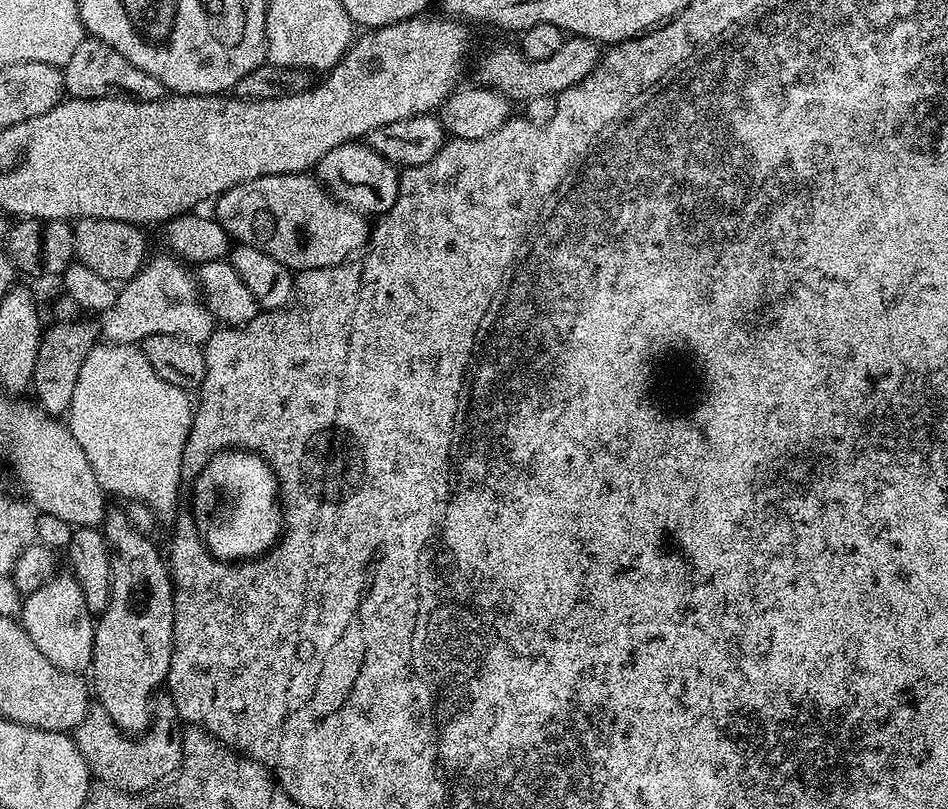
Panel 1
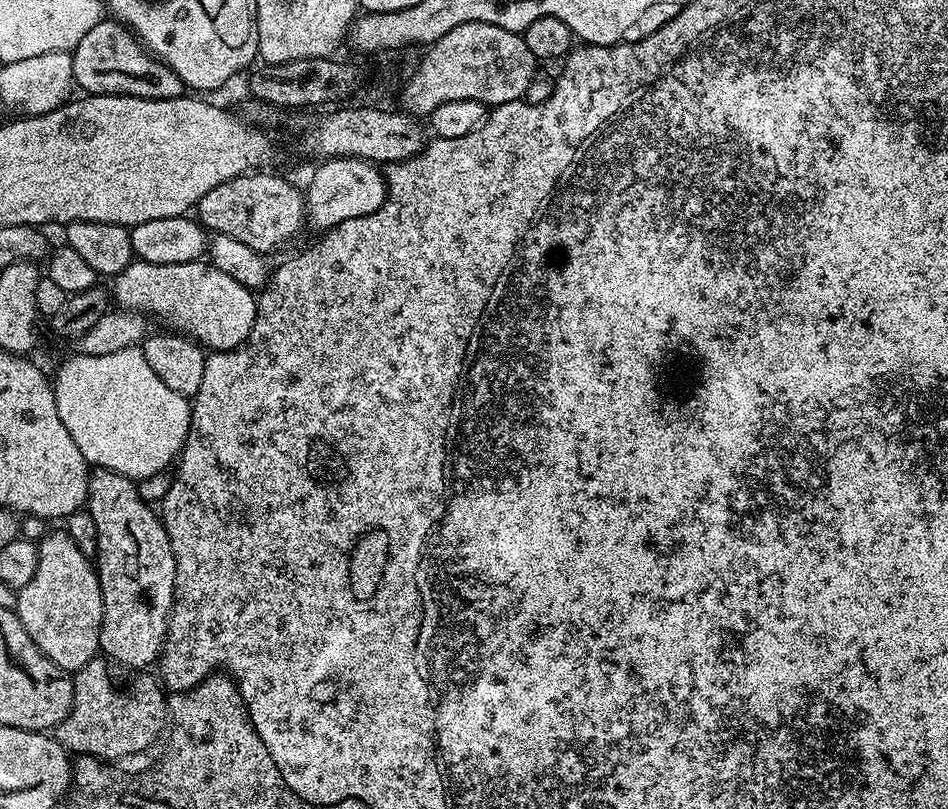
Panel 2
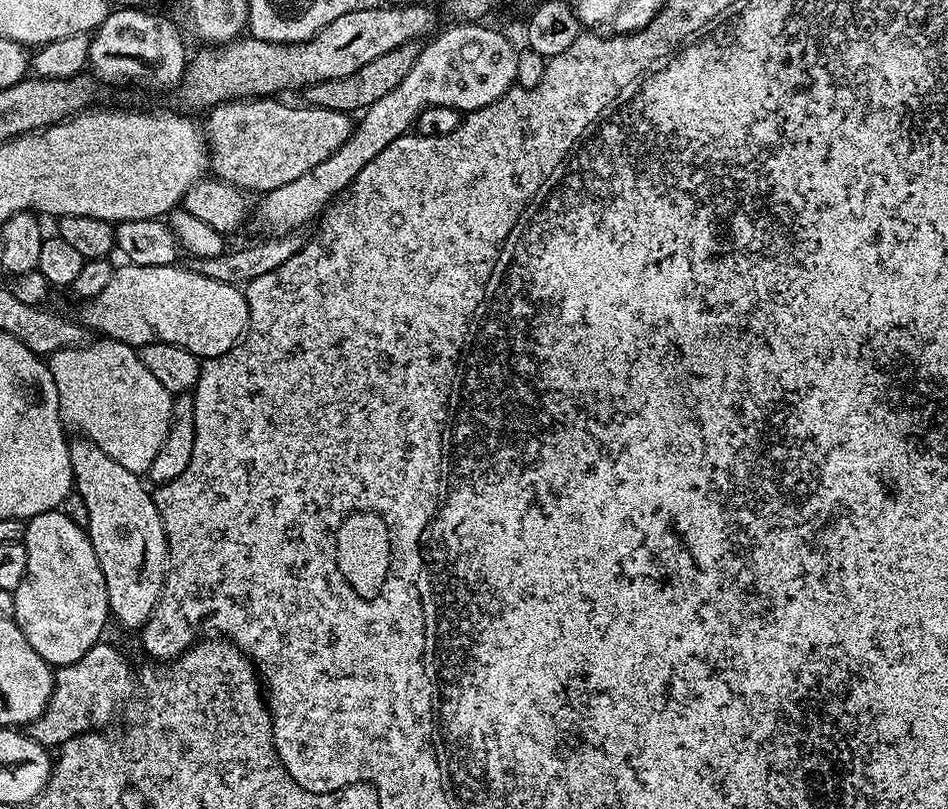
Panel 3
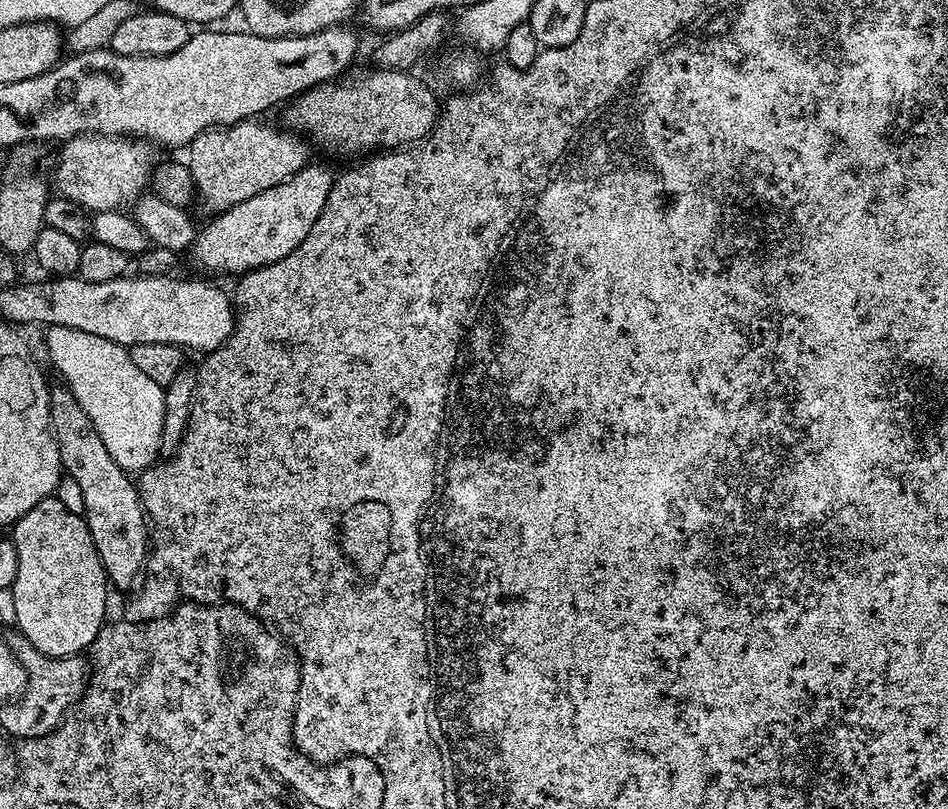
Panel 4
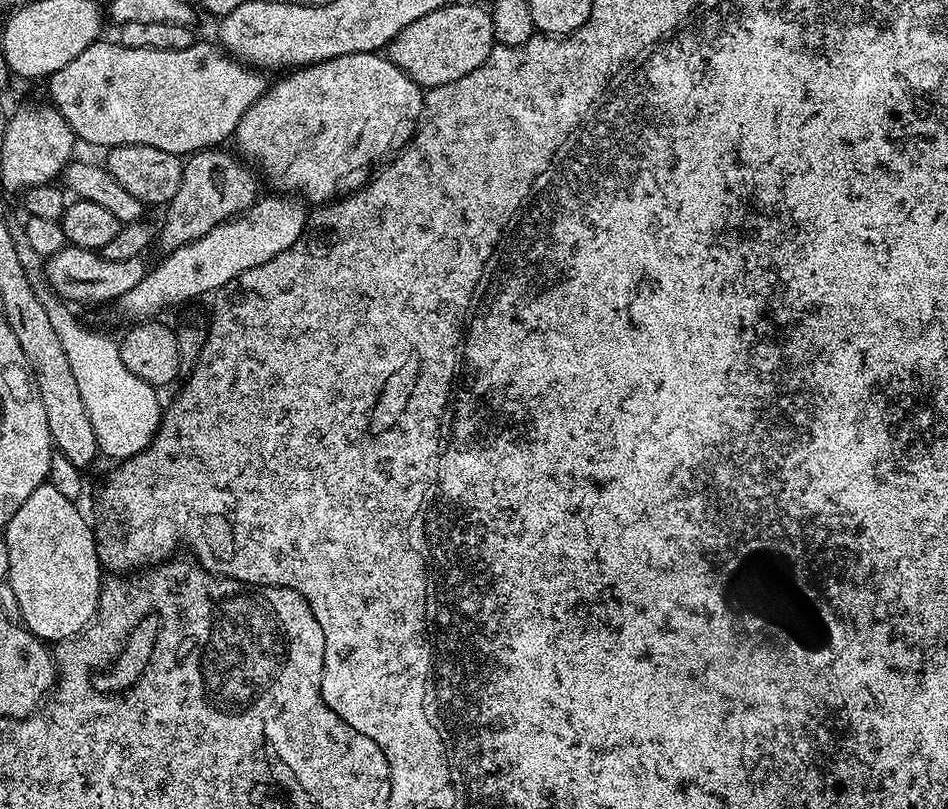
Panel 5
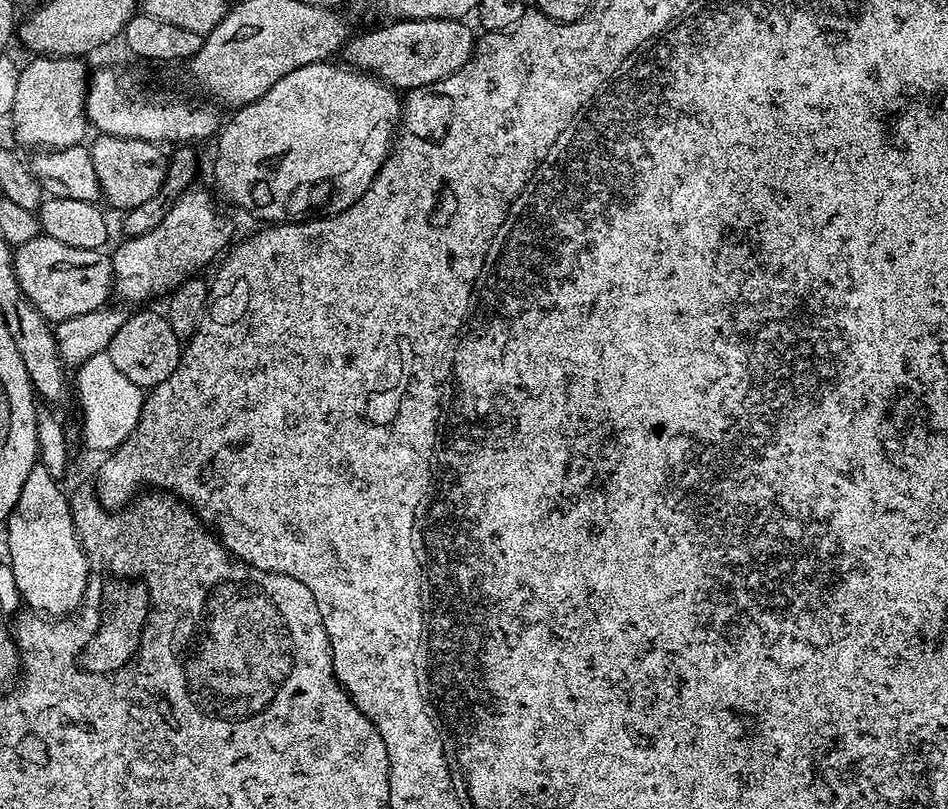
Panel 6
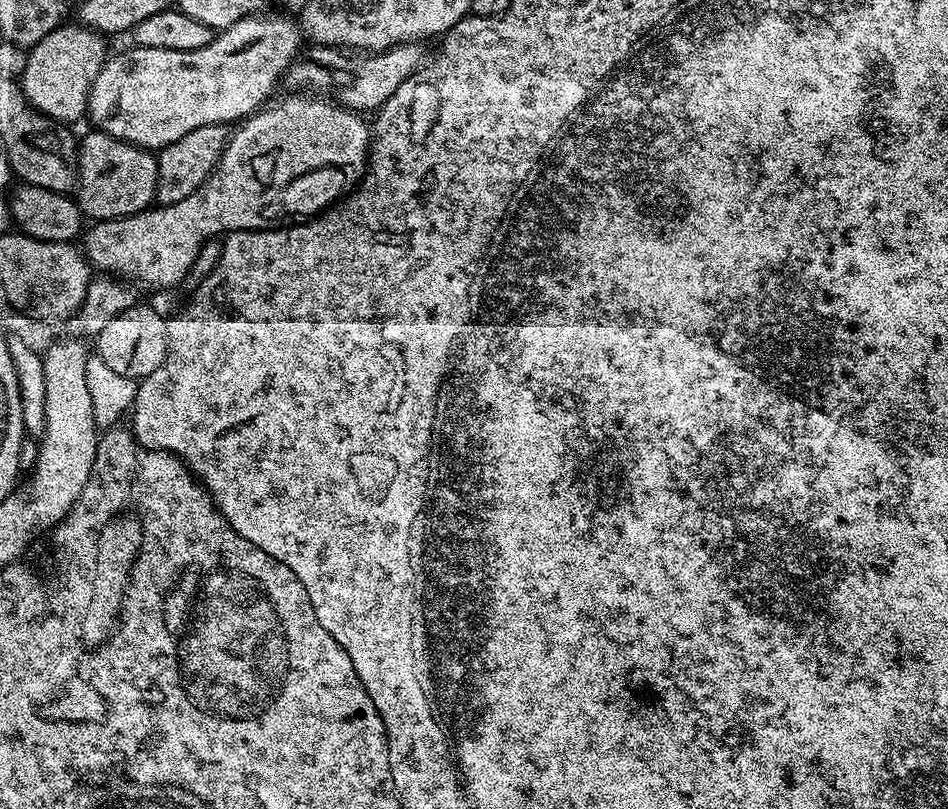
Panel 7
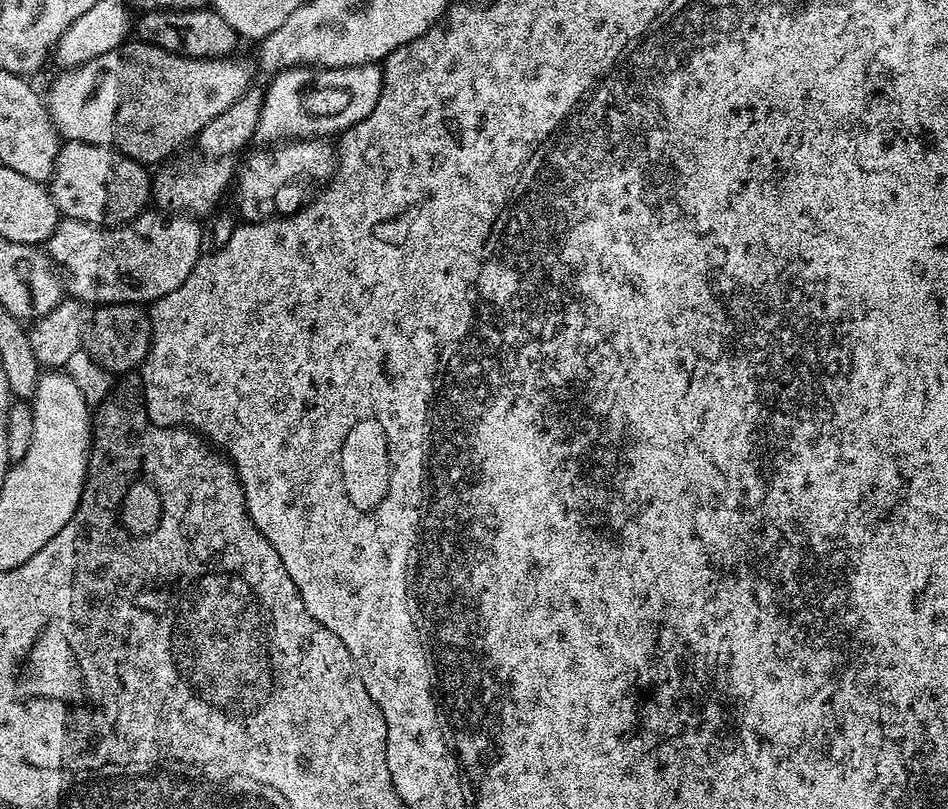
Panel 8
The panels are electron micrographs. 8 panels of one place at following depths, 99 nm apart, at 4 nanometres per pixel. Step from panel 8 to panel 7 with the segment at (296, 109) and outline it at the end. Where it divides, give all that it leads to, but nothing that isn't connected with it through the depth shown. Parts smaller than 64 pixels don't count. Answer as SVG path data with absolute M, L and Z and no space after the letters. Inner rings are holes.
M413 42L387 48L384 52L349 54L345 49L320 46L315 49L318 62L304 59L295 61L285 72L284 84L294 92L338 86L339 103L354 112L372 114L388 101L390 94L394 94L402 82L406 82L406 78L410 78L410 74L417 72L425 63L426 55L420 48L423 47Z

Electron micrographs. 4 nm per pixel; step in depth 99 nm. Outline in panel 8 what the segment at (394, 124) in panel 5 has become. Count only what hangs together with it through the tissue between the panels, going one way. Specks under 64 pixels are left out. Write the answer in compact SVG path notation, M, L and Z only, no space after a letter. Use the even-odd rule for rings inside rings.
M327 139L285 140L279 144L265 147L260 152L249 151L243 157L244 165L239 165L234 176L234 192L236 188L236 204L239 215L245 221L256 221L256 200L264 200L264 196L274 196L276 188L288 180L288 176L296 176L296 172L312 172L313 177L331 177L336 170L337 153ZM252 152L252 153L251 153ZM249 155L249 156L248 156ZM248 156L248 157L247 157ZM240 207L240 208L239 208ZM145 210L129 220L127 224L105 226L61 219L60 224L50 234L46 245L49 260L58 269L62 288L71 299L79 300L81 305L103 306L106 304L151 305L152 301L178 290L182 282L194 270L196 261L202 255L200 249L199 219L187 214L165 214L160 210ZM244 215L244 216L243 216Z

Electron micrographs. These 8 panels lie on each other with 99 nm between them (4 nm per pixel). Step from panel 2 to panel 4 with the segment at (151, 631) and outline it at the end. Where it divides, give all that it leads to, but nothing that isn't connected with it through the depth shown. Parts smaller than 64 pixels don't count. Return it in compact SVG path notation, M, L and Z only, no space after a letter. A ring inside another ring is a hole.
M67 386L59 387L50 391L50 422L52 436L58 446L60 467L82 489L86 501L83 517L88 523L107 579L120 588L127 584L135 585L145 571L150 551L150 521L144 515L144 505L140 503L140 489L133 477L124 472L114 458L110 458L110 450L106 450L86 410L78 406L78 398L74 398Z

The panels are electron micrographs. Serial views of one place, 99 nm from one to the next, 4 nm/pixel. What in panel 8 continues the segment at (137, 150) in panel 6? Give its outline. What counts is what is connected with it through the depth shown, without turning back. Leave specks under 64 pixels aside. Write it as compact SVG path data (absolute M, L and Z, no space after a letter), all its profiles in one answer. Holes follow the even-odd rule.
M64 140L46 187L63 219L115 226L127 224L149 207L153 177L148 172L145 165L113 148Z

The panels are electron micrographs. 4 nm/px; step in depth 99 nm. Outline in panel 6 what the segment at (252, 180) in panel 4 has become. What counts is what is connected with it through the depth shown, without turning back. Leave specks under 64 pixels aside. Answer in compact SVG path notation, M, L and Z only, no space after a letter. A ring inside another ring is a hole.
M199 186L189 188L174 201L166 218L162 218L154 230L121 239L121 244L111 249L114 292L125 300L125 305L140 306L143 300L152 300L163 292L163 296L171 293L184 280L195 277L201 271L199 268L206 267L212 259L215 261L233 243L232 224L220 213L217 197L209 192Z

